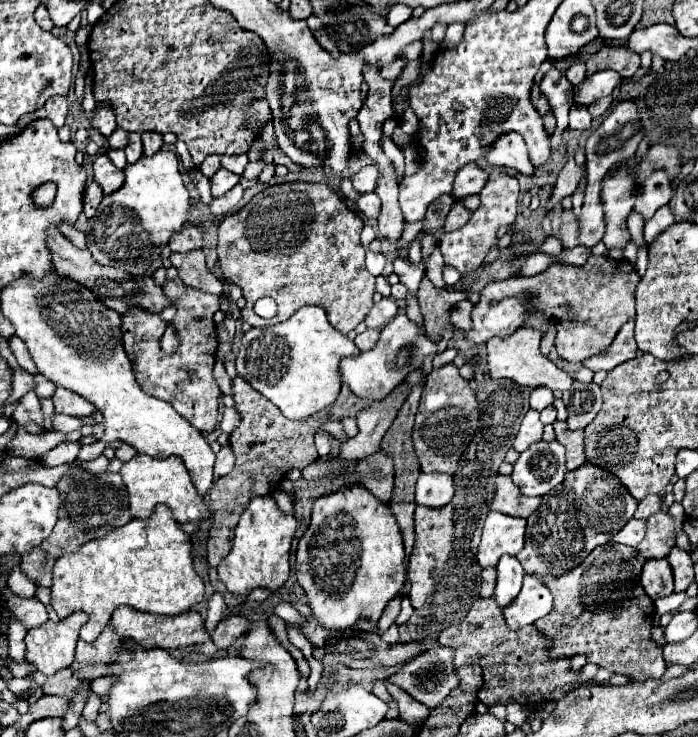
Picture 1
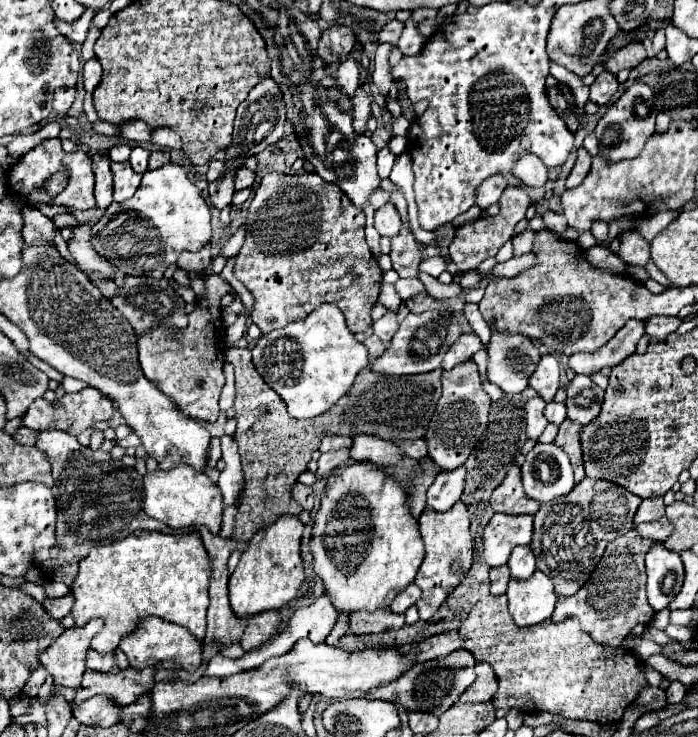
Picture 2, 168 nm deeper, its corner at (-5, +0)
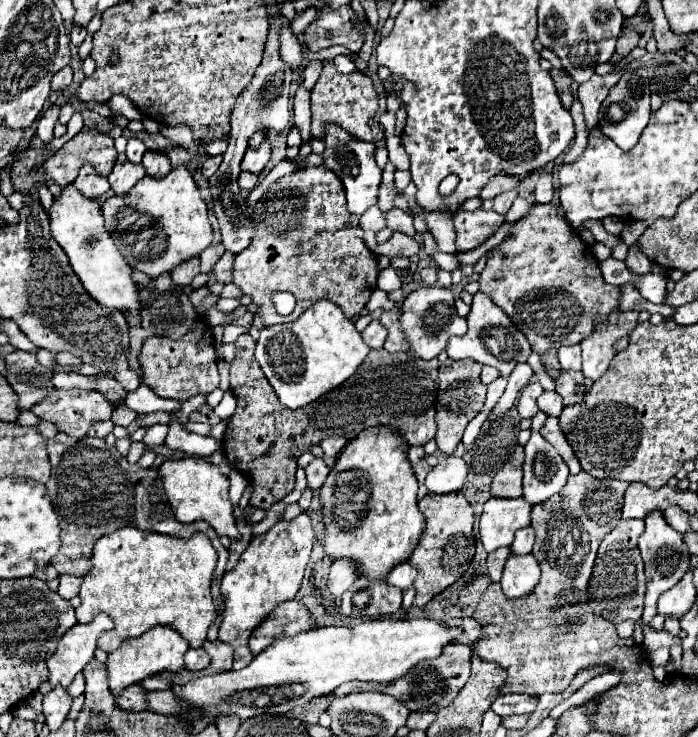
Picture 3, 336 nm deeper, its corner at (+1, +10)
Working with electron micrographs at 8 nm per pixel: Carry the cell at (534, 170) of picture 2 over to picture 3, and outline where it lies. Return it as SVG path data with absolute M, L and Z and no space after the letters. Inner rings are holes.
M542 173L540 180L538 180L539 186L535 187L534 196L536 203L546 204L552 202L554 198L554 180L549 173Z

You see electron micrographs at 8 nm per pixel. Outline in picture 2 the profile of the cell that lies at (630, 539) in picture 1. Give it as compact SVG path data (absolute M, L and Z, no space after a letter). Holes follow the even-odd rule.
M660 518L654 522L644 522L644 524L636 524L634 530L642 536L642 538L650 538L650 540L666 540L672 534L672 524L668 522L668 518Z

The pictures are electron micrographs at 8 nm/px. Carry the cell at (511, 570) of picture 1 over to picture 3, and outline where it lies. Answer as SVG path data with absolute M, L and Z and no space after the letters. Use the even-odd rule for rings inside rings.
M528 526L528 528L522 528L516 532L516 540L510 548L514 554L528 554L528 552L532 552L534 540L536 540L536 532L532 526Z

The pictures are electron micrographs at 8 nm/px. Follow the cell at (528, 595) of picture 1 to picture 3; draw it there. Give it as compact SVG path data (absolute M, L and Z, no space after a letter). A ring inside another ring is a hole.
M510 554L500 580L502 590L508 598L520 598L524 594L530 594L538 584L538 580L540 580L540 566L534 554L526 556Z

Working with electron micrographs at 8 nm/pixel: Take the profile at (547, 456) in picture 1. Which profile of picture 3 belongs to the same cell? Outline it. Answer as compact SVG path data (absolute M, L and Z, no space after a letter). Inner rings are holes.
M532 432L524 450L526 460L522 498L534 506L558 494L564 488L568 478L568 466L554 450L554 446L550 446L550 442L546 442L540 436L540 432Z

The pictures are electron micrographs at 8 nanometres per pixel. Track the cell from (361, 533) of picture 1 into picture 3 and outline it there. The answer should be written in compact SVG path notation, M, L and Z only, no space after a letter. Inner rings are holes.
M394 426L366 428L346 444L320 488L326 524L324 550L334 560L352 558L360 562L362 574L368 578L386 578L392 566L408 560L424 532L426 518L416 504L418 482L408 460L408 448Z

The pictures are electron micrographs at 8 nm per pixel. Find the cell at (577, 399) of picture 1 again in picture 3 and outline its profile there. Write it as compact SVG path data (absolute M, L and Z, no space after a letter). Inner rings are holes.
M560 372L556 378L556 392L562 396L564 406L582 402L584 394L590 390L592 380L586 378L582 372Z

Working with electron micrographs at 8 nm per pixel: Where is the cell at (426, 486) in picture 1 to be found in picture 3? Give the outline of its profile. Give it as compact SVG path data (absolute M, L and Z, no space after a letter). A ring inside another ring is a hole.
M448 456L430 470L430 474L426 476L426 486L428 492L432 494L448 494L460 490L466 482L466 476L468 476L468 466L464 458Z

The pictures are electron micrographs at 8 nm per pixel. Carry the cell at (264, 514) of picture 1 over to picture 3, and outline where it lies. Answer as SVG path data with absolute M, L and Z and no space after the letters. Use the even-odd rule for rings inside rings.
M302 512L294 520L280 520L266 534L254 536L250 546L240 556L236 568L226 572L222 578L222 598L226 600L224 620L218 630L218 640L226 642L234 648L248 646L248 638L256 626L260 626L270 612L296 596L302 584L304 568L310 560L314 544L314 530L310 526L310 518Z

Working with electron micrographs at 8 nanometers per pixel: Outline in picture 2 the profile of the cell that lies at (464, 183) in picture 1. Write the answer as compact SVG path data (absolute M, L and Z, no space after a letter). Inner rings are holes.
M494 174L490 178L486 178L480 186L478 186L478 192L476 192L476 204L480 208L488 208L490 204L496 204L502 190L508 186L506 178L502 174Z

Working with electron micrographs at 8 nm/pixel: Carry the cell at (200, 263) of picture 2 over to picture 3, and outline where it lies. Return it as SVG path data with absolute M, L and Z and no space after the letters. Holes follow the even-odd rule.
M190 258L188 262L182 262L176 270L172 270L172 280L176 282L176 286L186 288L192 284L194 276L200 272L200 260L198 258Z

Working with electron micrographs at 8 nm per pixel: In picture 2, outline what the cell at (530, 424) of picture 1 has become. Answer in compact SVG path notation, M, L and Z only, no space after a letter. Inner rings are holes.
M538 396L526 402L526 436L534 442L538 442L540 434L544 432L548 424L548 420L544 418L544 406L546 402Z

